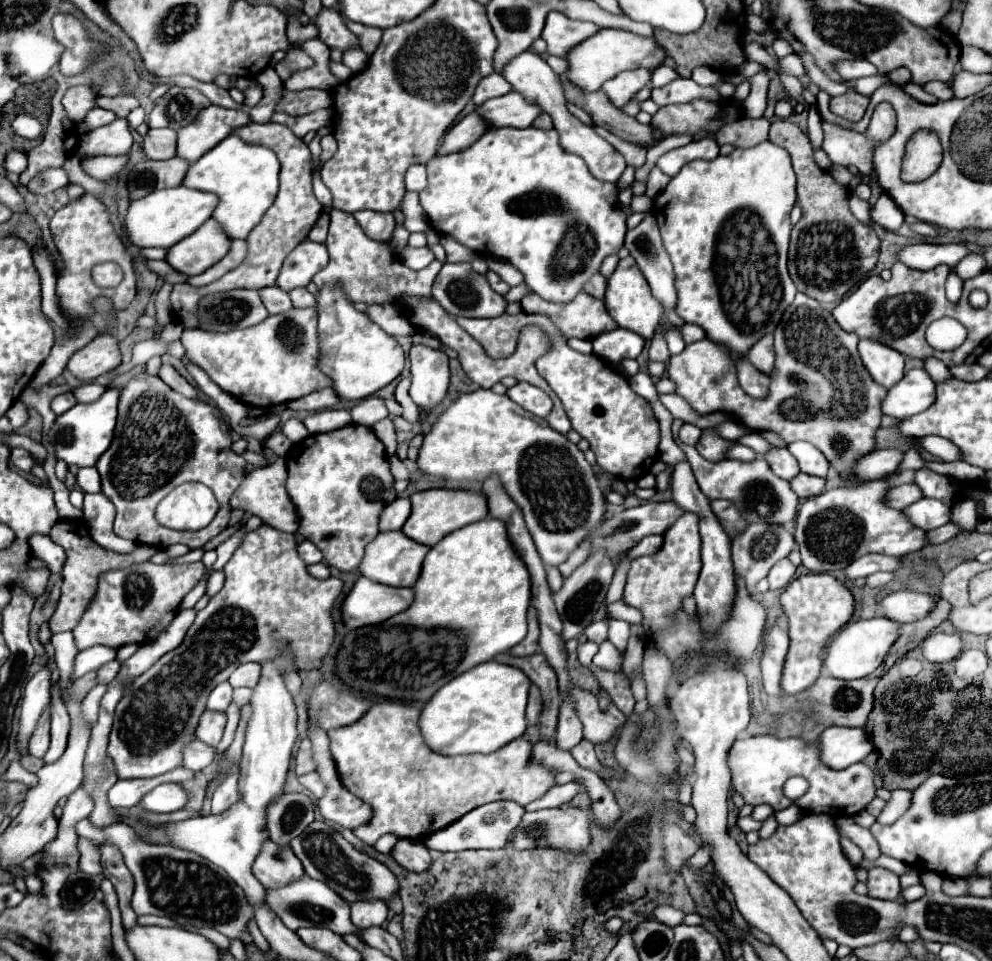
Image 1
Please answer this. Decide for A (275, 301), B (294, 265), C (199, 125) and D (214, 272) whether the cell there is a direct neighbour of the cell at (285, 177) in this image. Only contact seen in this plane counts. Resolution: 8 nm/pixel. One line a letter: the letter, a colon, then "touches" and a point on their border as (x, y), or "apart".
A: touches (266, 286)
B: touches (286, 257)
C: touches (240, 126)
D: touches (225, 273)

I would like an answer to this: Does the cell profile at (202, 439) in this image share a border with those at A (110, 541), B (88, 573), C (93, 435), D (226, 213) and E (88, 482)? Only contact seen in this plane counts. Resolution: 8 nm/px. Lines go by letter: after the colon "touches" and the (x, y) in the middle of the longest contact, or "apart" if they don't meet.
A: touches (114, 518)
B: touches (146, 544)
C: touches (113, 429)
D: apart
E: touches (99, 478)

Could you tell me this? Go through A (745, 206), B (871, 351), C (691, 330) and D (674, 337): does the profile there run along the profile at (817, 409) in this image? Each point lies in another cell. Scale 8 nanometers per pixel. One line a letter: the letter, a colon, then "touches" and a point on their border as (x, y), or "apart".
A: touches (721, 344)
B: touches (866, 368)
C: touches (696, 340)
D: touches (680, 352)

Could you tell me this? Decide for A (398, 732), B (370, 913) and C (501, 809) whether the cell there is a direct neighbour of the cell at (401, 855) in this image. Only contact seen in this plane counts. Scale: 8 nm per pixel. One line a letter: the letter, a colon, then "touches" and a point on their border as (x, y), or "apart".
A: touches (412, 838)
B: apart
C: touches (425, 845)

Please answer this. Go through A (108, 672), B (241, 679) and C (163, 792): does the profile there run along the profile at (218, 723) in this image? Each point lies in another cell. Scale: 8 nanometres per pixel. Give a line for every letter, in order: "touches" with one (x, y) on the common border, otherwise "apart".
A: apart
B: apart
C: apart

